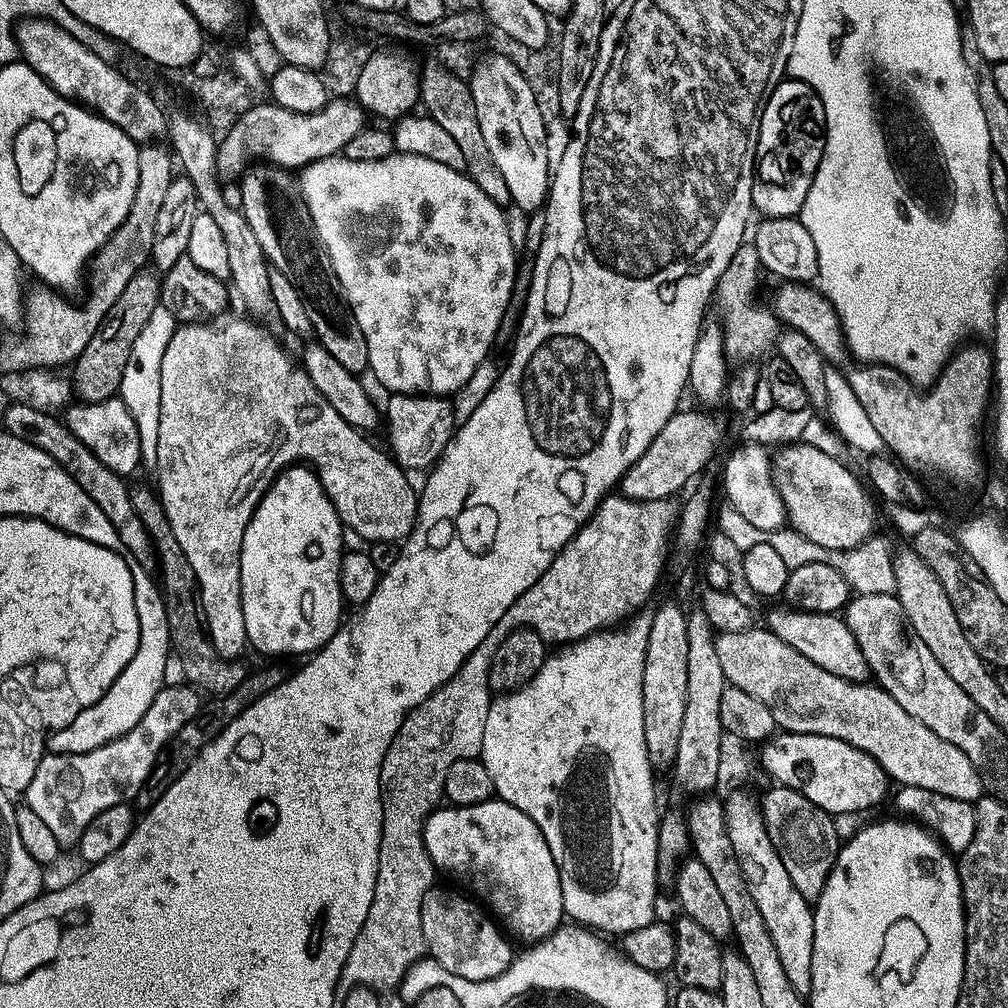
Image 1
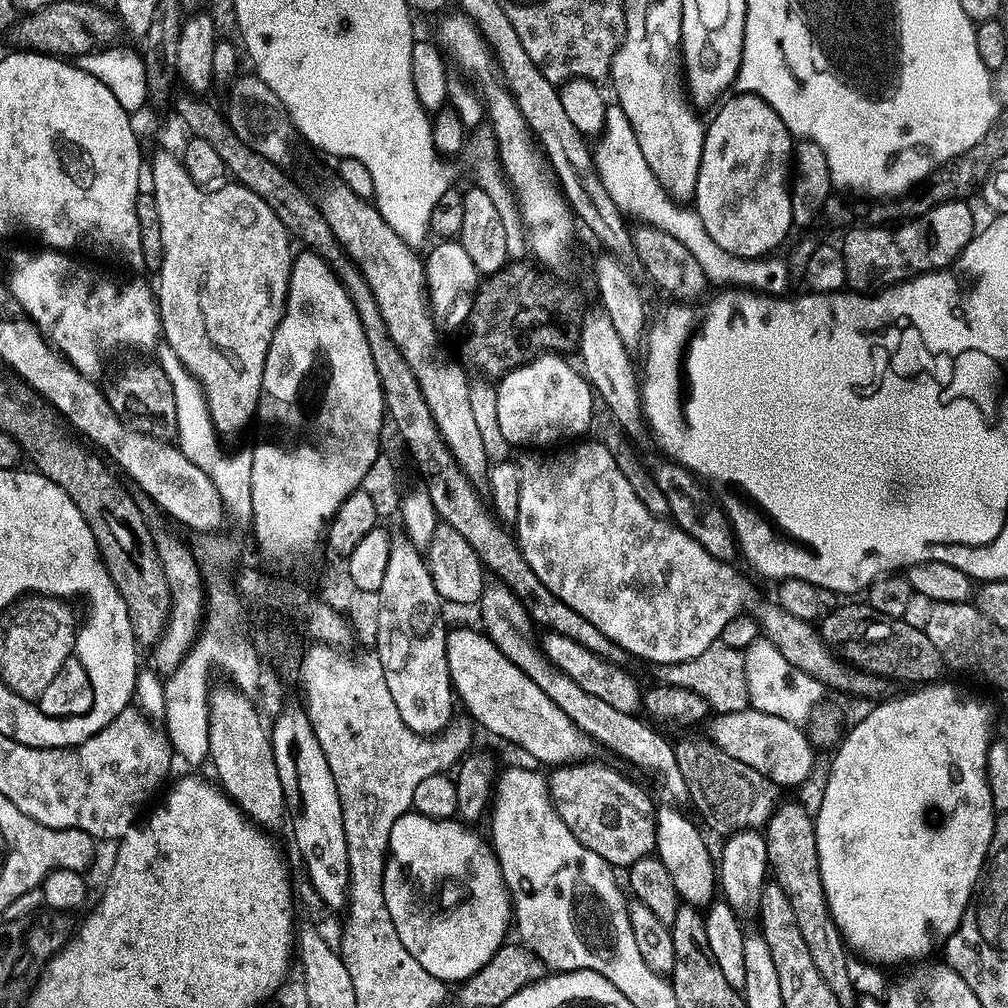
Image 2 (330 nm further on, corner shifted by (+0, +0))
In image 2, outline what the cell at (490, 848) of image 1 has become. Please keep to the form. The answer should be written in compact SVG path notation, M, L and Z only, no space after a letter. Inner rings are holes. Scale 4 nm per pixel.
M415 810L398 818L393 833L390 835L390 855L387 857L384 869L385 896L386 905L389 906L395 929L398 930L398 937L402 938L406 950L418 960L419 965L427 973L432 974L436 979L443 980L448 986L459 985L461 982L470 979L474 974L478 974L478 970L486 967L494 958L494 954L498 954L498 950L504 947L509 939L508 928L510 932L514 924L512 893L508 891L508 883L504 880L503 870L500 869L500 857L496 855L493 845L485 837L484 840L476 833L476 830L463 822L457 822L455 819L435 820L434 818L426 818Z

